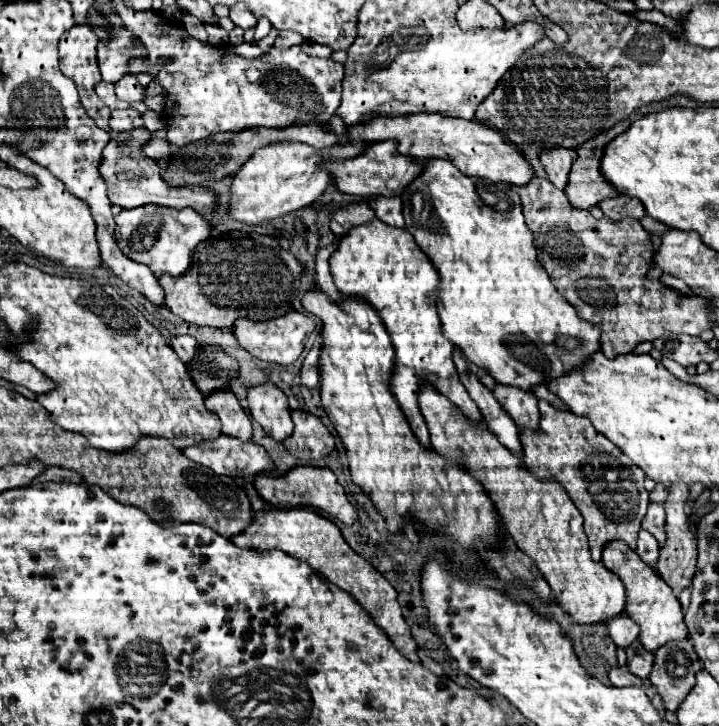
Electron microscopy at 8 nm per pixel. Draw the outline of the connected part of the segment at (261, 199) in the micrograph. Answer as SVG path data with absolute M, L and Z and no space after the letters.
M301 142L269 144L269 148L261 148L261 152L255 152L233 176L227 214L237 222L261 224L281 218L293 210L305 208L331 184L329 174L319 168L319 164L323 160L347 160L357 156L361 150L363 144L339 144L327 150L317 150Z

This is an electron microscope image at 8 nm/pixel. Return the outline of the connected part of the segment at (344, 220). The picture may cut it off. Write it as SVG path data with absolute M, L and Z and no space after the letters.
M359 202L359 204L347 204L347 206L341 206L341 208L333 210L329 218L331 218L329 220L331 232L335 236L343 236L349 228L373 220L375 218L375 212L371 210L369 204Z

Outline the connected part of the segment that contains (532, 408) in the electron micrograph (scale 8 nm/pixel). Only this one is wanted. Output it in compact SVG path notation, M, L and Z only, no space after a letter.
M495 384L493 396L499 400L499 404L515 420L517 426L525 426L525 428L537 428L539 426L537 398L533 392L521 390L515 386Z

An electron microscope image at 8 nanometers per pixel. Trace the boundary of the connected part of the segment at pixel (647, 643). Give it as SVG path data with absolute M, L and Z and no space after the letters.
M613 540L613 542L605 544L601 562L605 564L605 568L615 572L621 578L621 582L625 584L625 594L627 594L625 612L631 620L635 620L639 624L639 628L641 628L639 642L649 652L657 650L657 646L667 644L669 640L683 640L687 636L687 626L683 622L681 604L679 604L675 592L665 584L665 580L661 580L655 574L653 568L649 568L643 560L639 560L639 554L635 550L625 546L621 540Z

